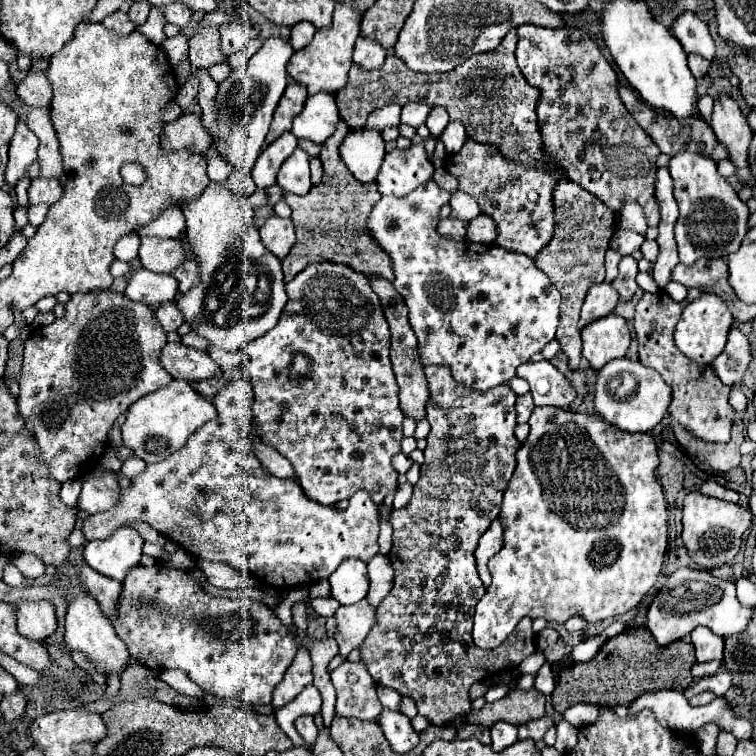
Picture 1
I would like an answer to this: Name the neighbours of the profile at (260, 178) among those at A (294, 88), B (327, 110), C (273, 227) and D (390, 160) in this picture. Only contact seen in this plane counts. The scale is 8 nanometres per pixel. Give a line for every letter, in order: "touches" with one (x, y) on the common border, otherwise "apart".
A: touches (279, 136)
B: touches (294, 134)
C: apart
D: apart

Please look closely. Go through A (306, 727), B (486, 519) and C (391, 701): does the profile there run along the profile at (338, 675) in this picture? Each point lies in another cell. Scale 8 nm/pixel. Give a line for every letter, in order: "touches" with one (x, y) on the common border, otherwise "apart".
A: apart
B: touches (369, 673)
C: touches (379, 698)

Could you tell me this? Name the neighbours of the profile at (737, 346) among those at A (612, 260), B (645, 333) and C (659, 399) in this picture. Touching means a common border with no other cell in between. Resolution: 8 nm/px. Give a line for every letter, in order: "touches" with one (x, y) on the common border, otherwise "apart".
A: apart
B: touches (716, 373)
C: apart

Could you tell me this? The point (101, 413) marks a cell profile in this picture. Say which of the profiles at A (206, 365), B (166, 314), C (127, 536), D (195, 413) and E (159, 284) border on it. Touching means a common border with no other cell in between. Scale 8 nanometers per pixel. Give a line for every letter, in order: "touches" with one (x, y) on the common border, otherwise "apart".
A: touches (161, 364)
B: touches (158, 321)
C: apart
D: touches (145, 395)
E: touches (138, 301)

